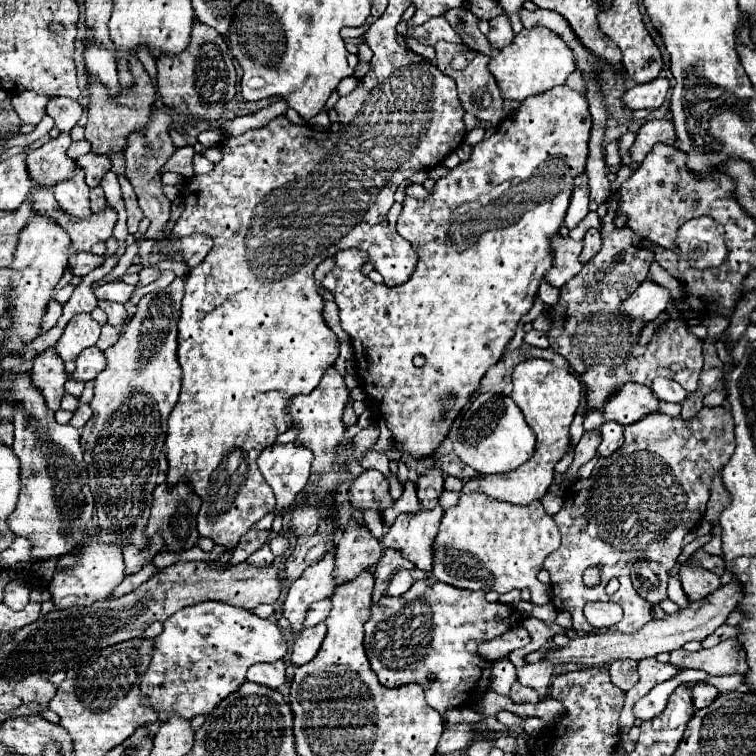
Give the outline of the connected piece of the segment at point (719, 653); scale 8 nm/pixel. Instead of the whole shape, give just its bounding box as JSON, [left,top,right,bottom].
[669,639,747,675]

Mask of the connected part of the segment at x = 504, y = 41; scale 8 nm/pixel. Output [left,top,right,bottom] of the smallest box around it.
[487,15,515,49]

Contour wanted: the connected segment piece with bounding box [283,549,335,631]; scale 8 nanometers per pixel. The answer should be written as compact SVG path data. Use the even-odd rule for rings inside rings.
M335 549L323 561L307 567L303 575L289 587L287 597L283 601L283 617L293 625L293 631L301 631L305 611L313 601L321 601L331 597L335 589Z

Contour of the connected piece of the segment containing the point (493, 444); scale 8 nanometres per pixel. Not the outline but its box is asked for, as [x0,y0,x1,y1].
[453,393,535,475]

